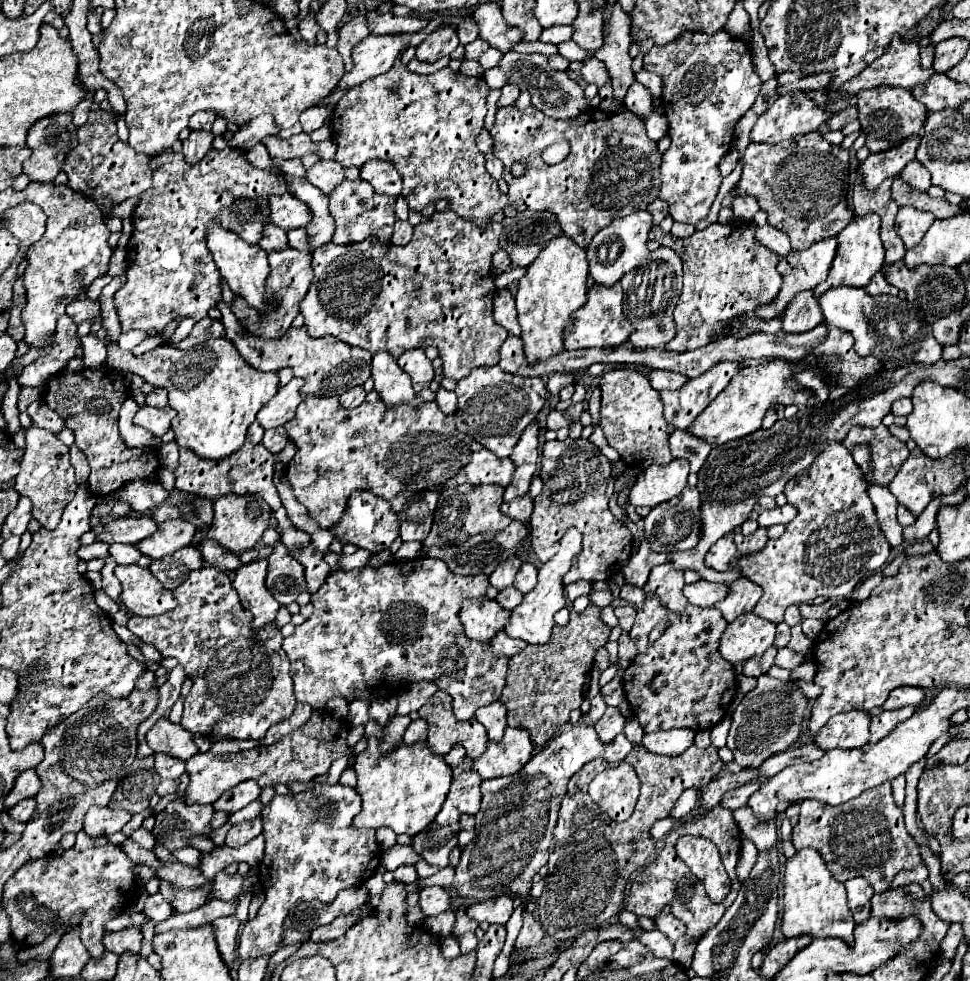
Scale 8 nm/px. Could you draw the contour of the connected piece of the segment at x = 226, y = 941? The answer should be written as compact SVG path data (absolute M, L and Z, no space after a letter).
M222 916L210 924L214 928L214 938L216 938L220 954L224 956L224 962L232 964L236 960L234 948L236 948L236 934L238 934L240 922L236 920L236 916Z

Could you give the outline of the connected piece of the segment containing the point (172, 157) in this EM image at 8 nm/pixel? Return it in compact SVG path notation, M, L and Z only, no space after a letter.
M224 148L224 150L210 150L210 154L206 154L206 158L202 158L200 162L196 164L186 164L184 162L184 156L180 152L172 152L172 150L166 150L158 156L152 156L150 158L150 170L152 170L152 186L142 192L140 196L140 202L138 206L134 208L134 214L132 214L132 220L134 220L134 232L132 232L132 238L126 246L126 252L128 252L128 270L126 270L126 284L114 294L114 306L116 306L116 312L118 312L118 318L120 318L120 324L122 324L122 330L144 330L148 334L160 334L172 320L178 324L182 322L184 318L192 318L192 320L202 320L210 308L214 308L220 300L222 300L222 280L220 280L220 272L212 260L212 254L206 246L206 230L208 230L208 224L210 222L218 222L222 228L226 230L232 230L234 234L238 234L244 242L248 244L258 244L258 240L262 238L262 230L264 226L270 222L270 202L268 198L272 196L272 192L282 192L286 194L286 178L284 174L272 174L270 170L256 170L256 166L250 166L250 162L246 162L246 154L244 150L240 148Z

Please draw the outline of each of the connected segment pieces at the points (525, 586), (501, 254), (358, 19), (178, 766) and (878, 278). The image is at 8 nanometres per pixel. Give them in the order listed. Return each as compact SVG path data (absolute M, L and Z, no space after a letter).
M524 562L522 566L520 566L520 570L518 570L518 574L516 574L516 580L514 580L514 586L522 592L522 594L528 594L530 590L534 590L534 586L536 586L536 568L534 568L534 564L528 564L528 562Z
M499 249L492 258L492 274L500 275L508 266L510 266L511 261L504 249Z
M354 16L344 26L340 26L340 30L338 30L338 52L344 58L344 68L346 70L352 68L352 58L350 58L352 48L358 42L362 42L368 34L370 34L370 30L366 26L366 16Z
M154 754L154 770L160 774L160 778L180 778L184 772L184 762L166 754Z
M878 272L878 274L874 274L874 278L870 280L870 284L866 286L866 292L870 292L872 296L878 296L878 294L890 294L896 296L899 293L899 289L890 286L890 284L886 282L886 276L884 276L882 272Z

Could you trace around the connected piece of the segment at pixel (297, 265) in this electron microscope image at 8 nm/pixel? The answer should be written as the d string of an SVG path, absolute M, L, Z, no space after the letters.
M286 248L286 250L278 250L278 252L270 252L268 254L268 262L270 262L270 278L268 278L268 286L266 286L266 292L270 298L274 298L276 302L276 308L268 314L264 314L262 318L258 318L254 322L254 326L246 326L246 320L252 322L252 314L246 314L246 308L248 304L244 300L240 300L238 296L234 298L234 304L232 304L232 312L236 314L238 322L246 328L248 334L254 334L254 336L262 336L262 338L280 338L286 334L286 330L290 328L292 320L298 316L300 312L300 302L302 298L306 296L308 292L308 286L312 282L312 256L308 252L300 252L300 250L294 250L294 248Z

